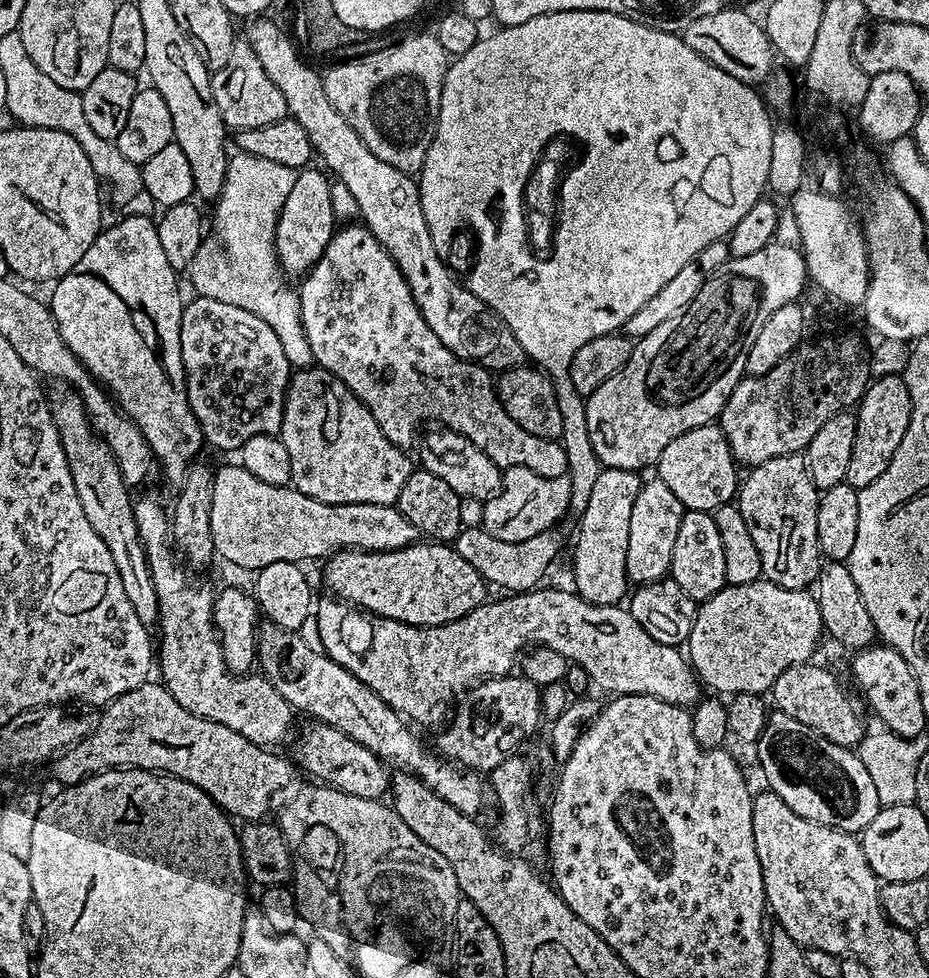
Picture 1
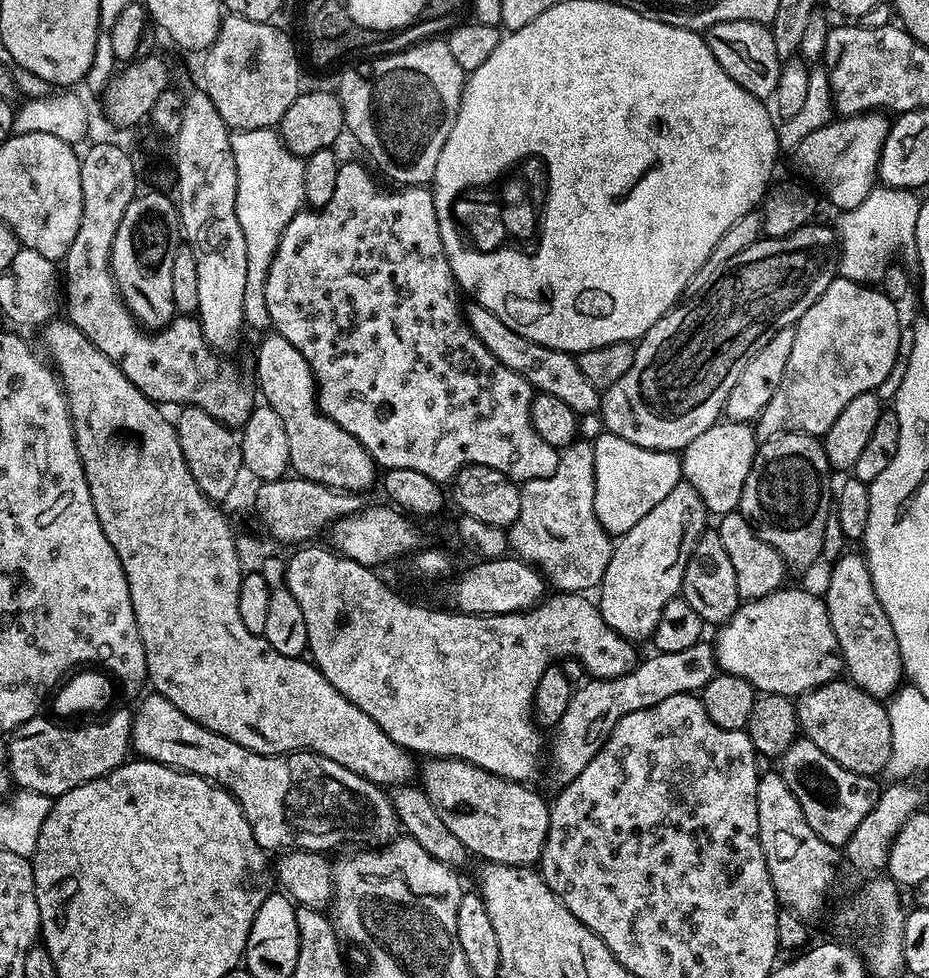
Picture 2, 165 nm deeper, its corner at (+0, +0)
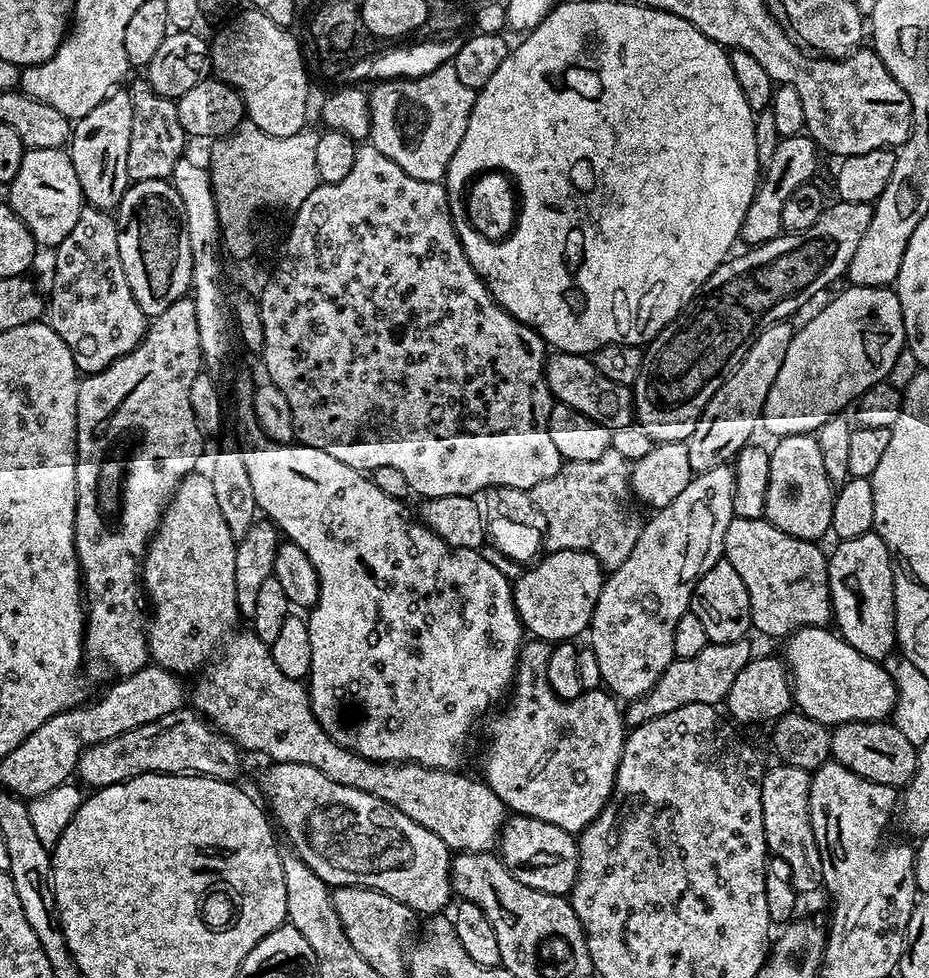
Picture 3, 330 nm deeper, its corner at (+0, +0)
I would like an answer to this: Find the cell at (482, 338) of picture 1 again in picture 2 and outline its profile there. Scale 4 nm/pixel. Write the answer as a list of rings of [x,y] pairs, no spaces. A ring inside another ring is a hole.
[[[475,302],[469,305],[469,308],[468,305],[466,308],[466,319],[470,330],[480,339],[482,346],[486,346],[486,350],[490,350],[490,354],[494,354],[498,362],[502,362],[502,366],[514,370],[514,374],[522,374],[522,378],[526,378],[526,382],[531,384],[537,393],[554,394],[554,398],[566,402],[566,406],[570,406],[570,410],[578,414],[595,413],[599,409],[601,393],[586,379],[586,374],[578,370],[578,362],[573,353],[530,342],[522,338],[522,334],[510,330],[510,326],[506,326],[506,322],[498,318],[498,314]]]

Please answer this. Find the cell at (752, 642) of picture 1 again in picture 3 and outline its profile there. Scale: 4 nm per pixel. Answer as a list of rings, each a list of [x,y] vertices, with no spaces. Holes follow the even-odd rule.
[[[827,627],[800,628],[787,637],[782,653],[799,711],[827,726],[855,720],[887,721],[896,704],[896,688],[883,663],[871,660]]]

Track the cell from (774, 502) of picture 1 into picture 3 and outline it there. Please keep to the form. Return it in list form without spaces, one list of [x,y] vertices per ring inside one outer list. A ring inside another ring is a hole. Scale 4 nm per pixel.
[[[815,435],[782,436],[770,452],[770,482],[766,486],[763,519],[794,538],[819,541],[832,527],[834,489],[827,480],[822,455]]]

